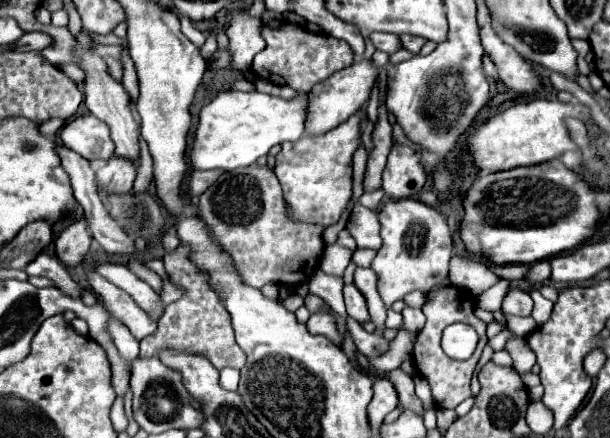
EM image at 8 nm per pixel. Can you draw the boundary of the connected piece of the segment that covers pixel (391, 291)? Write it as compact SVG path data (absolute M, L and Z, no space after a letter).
M414 198L386 200L378 212L378 218L382 224L380 236L384 244L378 250L372 268L380 276L380 296L388 308L408 292L430 292L432 286L448 278L454 242L446 218L436 208Z

